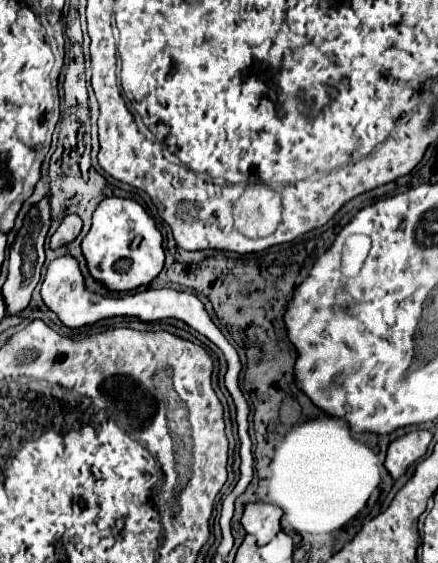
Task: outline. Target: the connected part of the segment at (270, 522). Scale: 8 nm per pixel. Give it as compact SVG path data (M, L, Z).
M247 504L245 506L245 514L243 514L243 528L247 534L257 538L257 544L263 546L267 542L271 542L275 538L275 534L281 530L279 528L279 518L281 518L281 510L277 506L271 504Z

